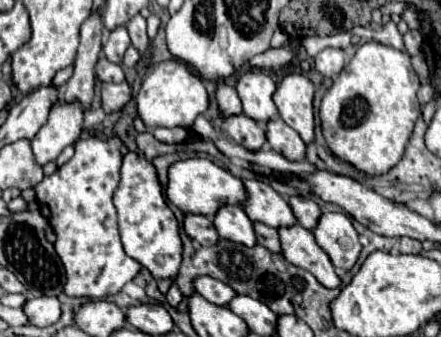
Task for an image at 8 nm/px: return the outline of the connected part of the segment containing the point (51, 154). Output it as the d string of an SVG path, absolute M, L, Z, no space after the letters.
M56 102L50 108L48 122L38 130L38 134L32 138L32 150L38 164L46 164L50 160L56 160L58 154L74 144L80 138L84 122L84 110L80 102Z

